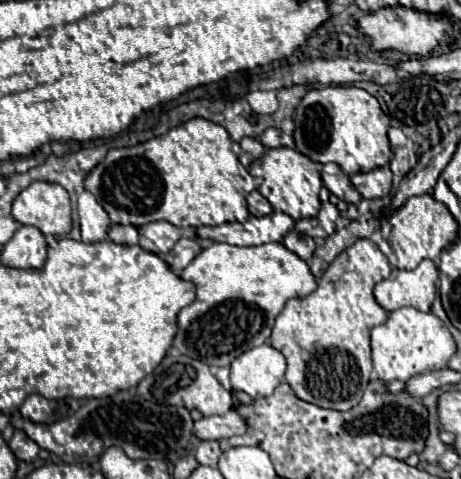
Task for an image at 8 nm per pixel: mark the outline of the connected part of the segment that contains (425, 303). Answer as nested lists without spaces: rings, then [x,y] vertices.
[[[424,259],[412,271],[392,269],[390,277],[374,287],[374,297],[386,311],[396,311],[406,305],[418,311],[430,311],[437,295],[438,280],[438,267],[432,259]]]

